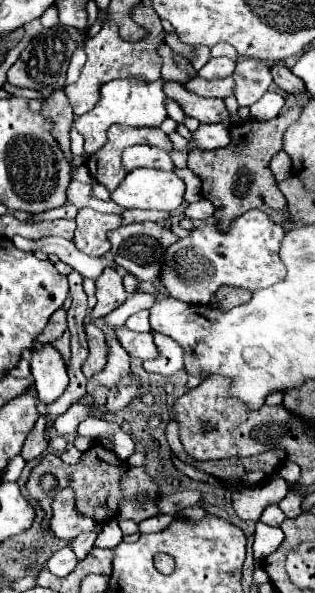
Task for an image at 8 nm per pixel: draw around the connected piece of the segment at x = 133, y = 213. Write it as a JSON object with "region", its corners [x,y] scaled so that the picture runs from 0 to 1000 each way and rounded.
{"region":[[[263,351],[244,361],[238,415],[283,432],[333,432],[352,418],[340,391],[410,374],[460,374],[473,358],[460,354],[397,354],[390,361],[321,361],[289,351]]]}

